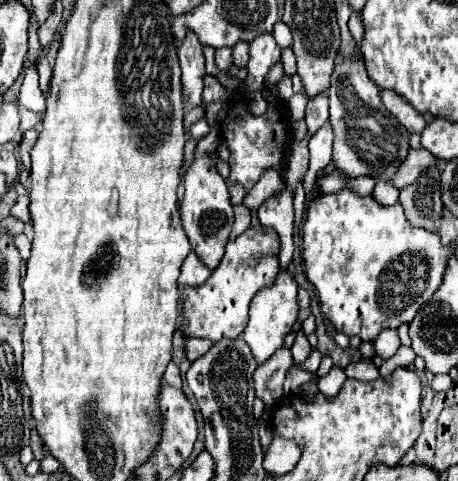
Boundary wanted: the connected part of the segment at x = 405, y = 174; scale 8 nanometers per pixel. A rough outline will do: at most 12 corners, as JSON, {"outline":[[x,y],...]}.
{"outline":[[425,148],[411,150],[395,174],[395,186],[413,184],[427,168],[439,166]]}

